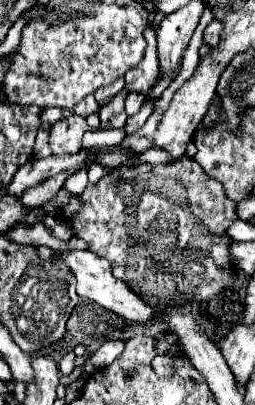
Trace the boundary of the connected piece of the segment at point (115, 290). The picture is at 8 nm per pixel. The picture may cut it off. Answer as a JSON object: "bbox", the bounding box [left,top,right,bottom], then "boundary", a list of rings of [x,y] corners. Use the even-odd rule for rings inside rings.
{"bbox":[54,251,156,323],"boundary":[[[54,251],[54,255],[56,255],[56,259],[64,261],[70,267],[70,271],[74,273],[76,283],[78,283],[76,291],[78,291],[80,297],[86,297],[86,299],[106,307],[108,311],[114,311],[116,315],[120,315],[120,317],[124,317],[128,321],[146,323],[152,317],[156,317],[156,311],[150,305],[146,305],[138,295],[134,295],[134,291],[126,283],[122,283],[120,279],[116,279],[112,275],[108,259],[104,259],[104,257],[100,257],[100,255],[92,253],[92,251],[66,251],[66,253]]]}

